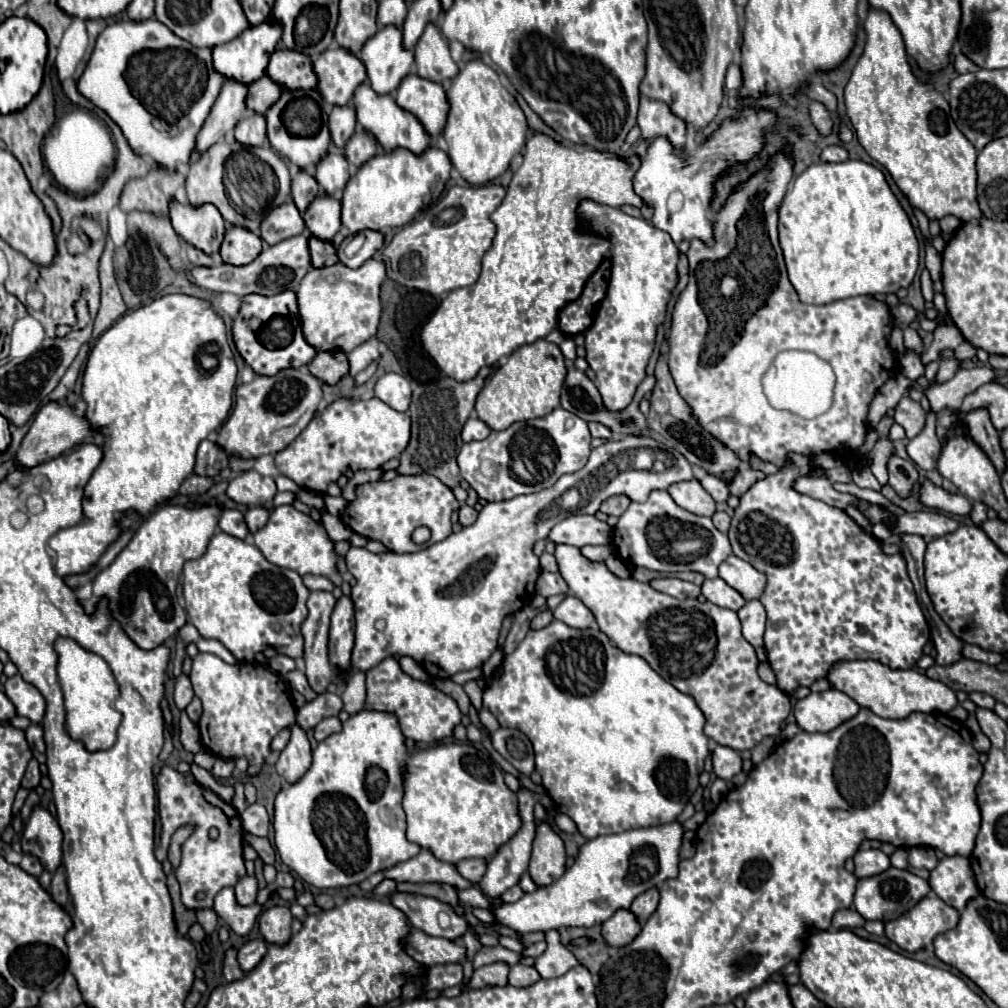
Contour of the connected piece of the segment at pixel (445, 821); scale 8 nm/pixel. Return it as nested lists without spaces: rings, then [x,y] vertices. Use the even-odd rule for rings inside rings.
[[[441,744],[407,760],[405,798],[407,838],[443,862],[489,858],[521,828],[517,796],[503,782],[503,770],[473,744]]]

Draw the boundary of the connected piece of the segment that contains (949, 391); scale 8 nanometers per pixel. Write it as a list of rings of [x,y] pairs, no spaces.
[[[959,368],[955,372],[955,376],[947,382],[929,386],[929,388],[921,388],[919,384],[915,384],[917,390],[921,390],[929,402],[931,402],[931,410],[937,414],[943,408],[961,408],[961,402],[967,394],[975,392],[979,386],[991,382],[995,378],[991,368],[971,368],[971,370],[963,370]]]

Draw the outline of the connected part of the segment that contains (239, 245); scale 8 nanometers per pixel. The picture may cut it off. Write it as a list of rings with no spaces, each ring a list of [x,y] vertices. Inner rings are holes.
[[[233,226],[225,234],[225,240],[221,246],[221,258],[227,264],[245,266],[259,256],[261,248],[263,248],[263,240],[257,234],[253,234],[243,226]]]

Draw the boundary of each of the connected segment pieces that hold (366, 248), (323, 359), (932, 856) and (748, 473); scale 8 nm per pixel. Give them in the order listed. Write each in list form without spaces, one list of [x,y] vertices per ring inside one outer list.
[[[365,230],[365,244],[361,246],[361,250],[353,258],[347,258],[343,254],[343,248],[339,248],[339,260],[349,268],[359,268],[365,260],[373,258],[381,250],[381,246],[383,246],[383,234],[377,230]]]
[[[343,350],[317,352],[309,362],[309,372],[327,384],[337,384],[349,372],[349,360]]]
[[[919,846],[919,848],[911,848],[909,850],[909,866],[913,868],[927,868],[927,870],[933,870],[937,866],[937,854],[933,848],[929,846]]]
[[[743,464],[739,468],[739,474],[735,474],[735,478],[729,482],[729,492],[733,496],[743,496],[755,482],[759,482],[763,478],[765,478],[765,472],[755,470],[755,468],[749,468],[749,466]]]

